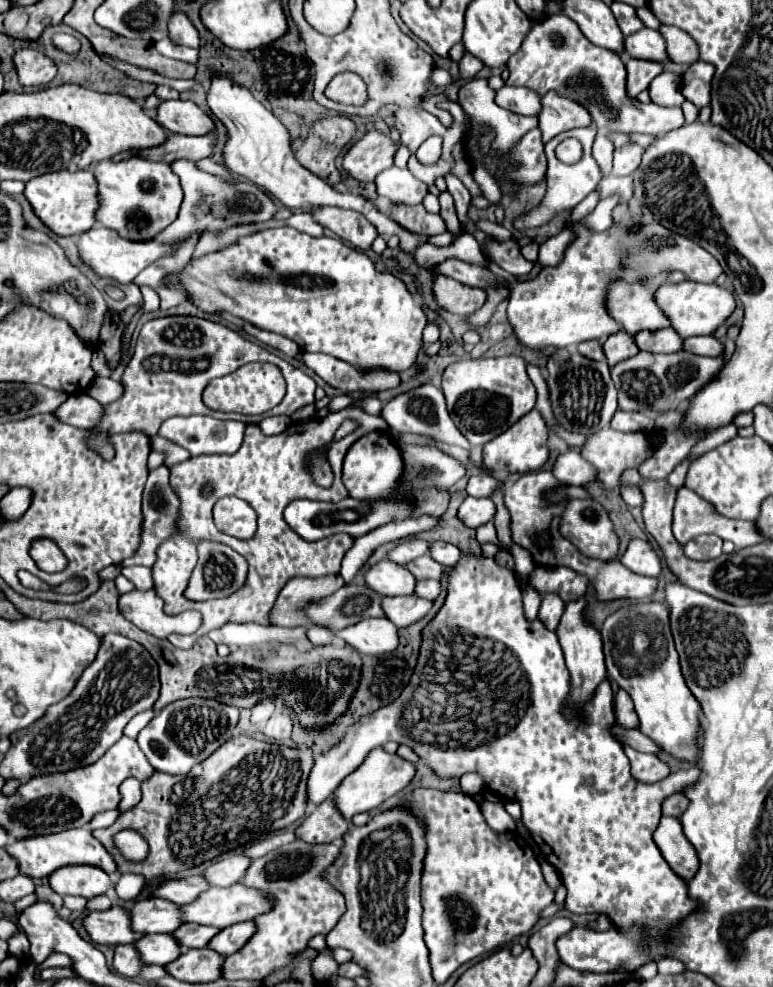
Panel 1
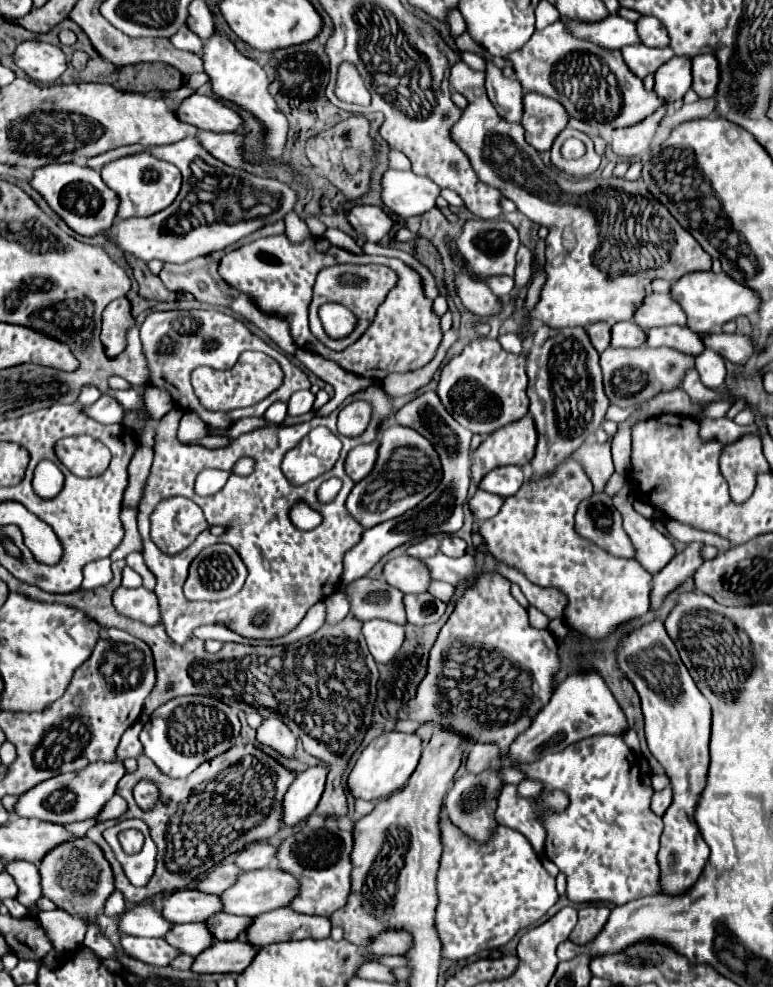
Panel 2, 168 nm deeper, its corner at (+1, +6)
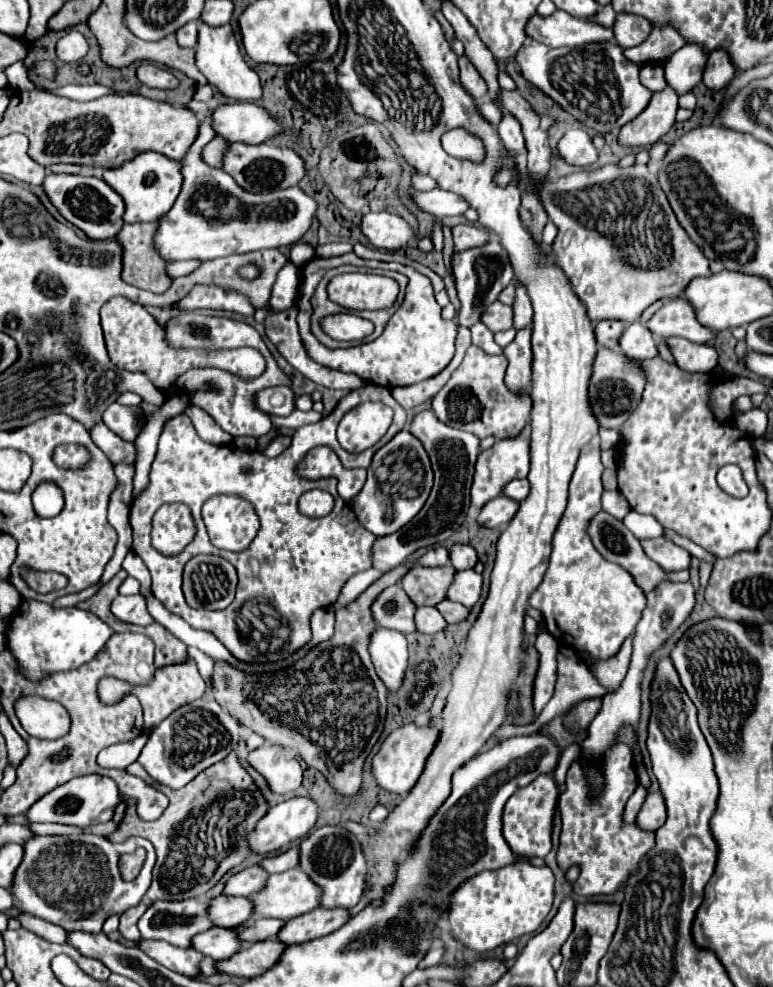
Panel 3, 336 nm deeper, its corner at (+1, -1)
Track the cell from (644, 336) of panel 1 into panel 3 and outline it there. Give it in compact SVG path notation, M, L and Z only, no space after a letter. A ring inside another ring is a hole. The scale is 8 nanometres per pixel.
M670 337L666 341L666 345L672 351L672 355L676 359L676 365L680 369L708 373L718 363L718 355L716 355L714 347L710 347L710 345L690 343L690 341L682 339L682 337Z

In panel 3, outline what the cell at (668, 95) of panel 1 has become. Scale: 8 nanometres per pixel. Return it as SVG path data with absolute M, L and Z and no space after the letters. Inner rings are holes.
M684 45L664 63L668 87L672 87L676 95L690 93L700 83L704 65L706 65L704 49L696 45Z

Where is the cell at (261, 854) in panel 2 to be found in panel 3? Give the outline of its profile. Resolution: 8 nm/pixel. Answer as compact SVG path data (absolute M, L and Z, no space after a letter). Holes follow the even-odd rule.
M290 847L288 851L274 855L274 857L264 857L258 863L266 873L282 873L298 865L298 847Z

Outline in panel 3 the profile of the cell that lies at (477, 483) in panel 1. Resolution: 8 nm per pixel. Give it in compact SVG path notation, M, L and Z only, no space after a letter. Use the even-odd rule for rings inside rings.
M516 479L516 481L510 481L502 493L514 501L522 501L528 495L528 491L530 491L528 479Z

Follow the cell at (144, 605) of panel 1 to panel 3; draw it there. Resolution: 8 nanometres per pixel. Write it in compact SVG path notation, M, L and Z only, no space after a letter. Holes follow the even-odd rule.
M118 595L112 601L112 613L124 621L124 623L134 623L134 625L150 625L154 623L152 615L146 609L146 599L142 595Z

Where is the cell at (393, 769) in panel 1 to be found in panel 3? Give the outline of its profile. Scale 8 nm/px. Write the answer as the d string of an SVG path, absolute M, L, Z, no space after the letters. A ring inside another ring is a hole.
M410 723L410 725L404 725L400 729L392 731L372 759L372 775L374 775L376 785L384 791L390 791L396 795L406 795L414 787L416 779L420 777L426 757L430 755L436 739L438 739L436 727L416 727Z

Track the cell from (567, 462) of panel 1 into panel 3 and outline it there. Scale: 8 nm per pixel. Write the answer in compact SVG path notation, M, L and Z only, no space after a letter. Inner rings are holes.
M604 491L602 493L602 509L616 519L624 519L624 515L630 511L630 505L620 495L620 491Z

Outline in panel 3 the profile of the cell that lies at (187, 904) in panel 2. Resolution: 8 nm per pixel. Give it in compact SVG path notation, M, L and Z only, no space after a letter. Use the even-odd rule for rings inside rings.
M218 895L208 903L210 903L210 919L214 919L214 925L218 927L238 927L252 917L252 903L248 897Z

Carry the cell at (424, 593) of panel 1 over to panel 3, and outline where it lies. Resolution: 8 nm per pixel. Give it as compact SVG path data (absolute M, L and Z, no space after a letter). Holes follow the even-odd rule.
M444 599L442 603L438 603L436 609L444 615L444 619L446 619L448 623L458 623L458 621L466 619L468 613L470 613L470 609L466 609L462 603L454 603L454 601L450 601L450 599Z

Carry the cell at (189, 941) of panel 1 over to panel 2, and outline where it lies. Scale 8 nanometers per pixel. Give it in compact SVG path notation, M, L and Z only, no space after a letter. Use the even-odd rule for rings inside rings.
M222 912L222 914L206 920L206 924L210 924L210 932L214 932L216 940L236 940L238 936L242 936L248 930L248 926L252 924L252 918L232 916L232 914Z

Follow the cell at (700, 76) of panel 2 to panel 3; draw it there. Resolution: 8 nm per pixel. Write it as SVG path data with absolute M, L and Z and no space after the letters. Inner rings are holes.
M712 51L708 55L708 63L704 67L704 75L702 75L702 83L710 89L710 91L720 91L726 89L730 85L734 77L734 65L730 63L730 57L726 51Z

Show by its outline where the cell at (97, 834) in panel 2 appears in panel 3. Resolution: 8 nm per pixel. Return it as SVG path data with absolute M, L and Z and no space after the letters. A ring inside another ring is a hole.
M230 753L222 763L208 767L206 771L202 771L202 775L196 775L186 787L178 791L160 785L156 779L150 779L150 775L146 775L146 769L140 763L132 763L126 771L132 771L134 775L142 777L152 787L166 793L166 797L170 799L170 805L166 807L162 817L152 823L140 821L136 815L136 803L124 799L126 815L118 829L108 837L112 843L120 843L126 837L140 835L152 841L158 853L158 861L154 865L154 879L148 893L136 907L130 907L120 915L118 931L124 935L124 939L140 941L140 931L136 923L156 899L178 901L202 897L232 867L240 865L252 853L246 839L250 831L254 831L256 823L268 813L270 805L258 785L248 775L248 771L240 765L236 753Z

